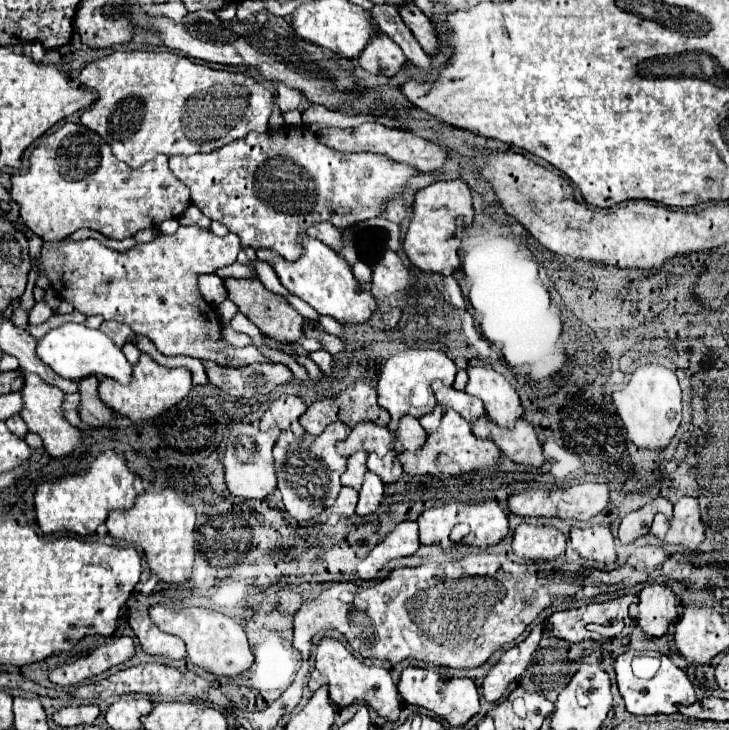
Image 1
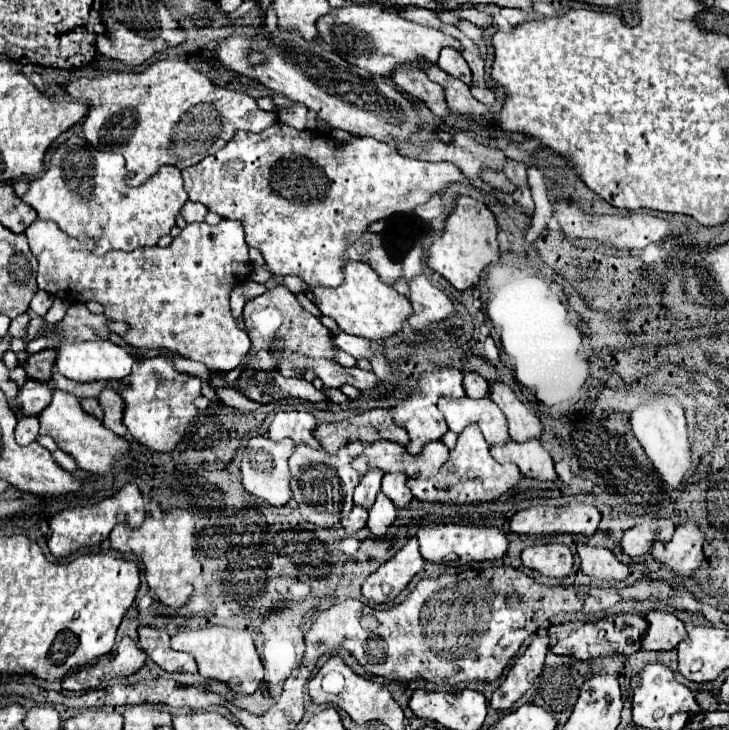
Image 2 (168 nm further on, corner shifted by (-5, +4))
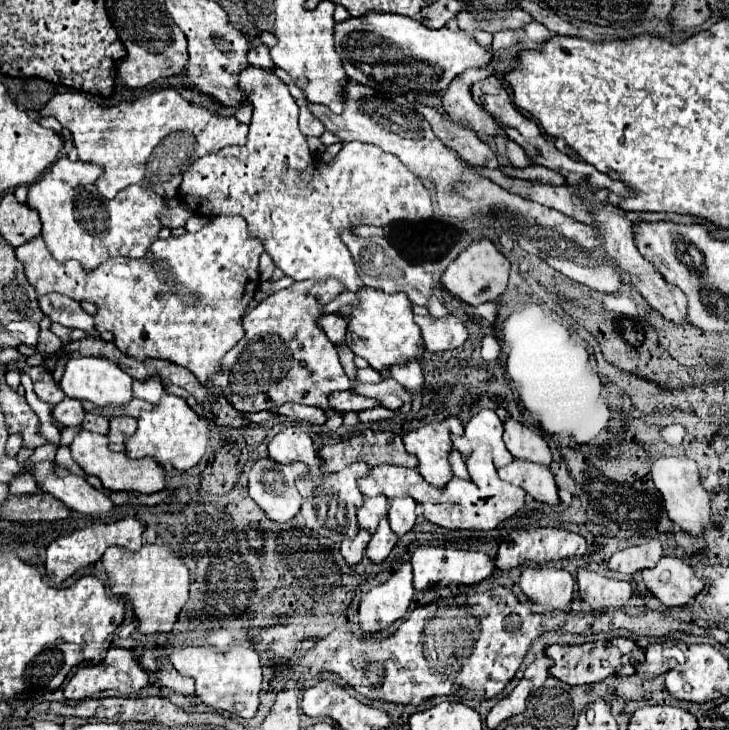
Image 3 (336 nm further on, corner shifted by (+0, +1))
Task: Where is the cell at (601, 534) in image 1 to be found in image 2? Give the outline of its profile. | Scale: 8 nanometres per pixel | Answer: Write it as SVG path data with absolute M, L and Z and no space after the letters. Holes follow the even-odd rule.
M577 544L577 554L581 558L581 570L587 576L607 582L621 582L629 576L629 568L621 564L607 548L591 548L587 544Z

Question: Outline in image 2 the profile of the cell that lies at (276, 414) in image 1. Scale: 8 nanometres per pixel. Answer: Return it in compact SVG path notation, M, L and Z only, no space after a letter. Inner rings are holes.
M277 412L269 428L269 438L273 442L291 438L295 444L305 444L315 428L317 422L311 412Z

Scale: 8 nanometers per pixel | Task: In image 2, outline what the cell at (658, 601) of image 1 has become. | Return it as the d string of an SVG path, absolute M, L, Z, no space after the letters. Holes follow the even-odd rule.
M651 610L647 614L647 624L647 632L641 640L643 650L673 650L687 636L683 622L675 614Z

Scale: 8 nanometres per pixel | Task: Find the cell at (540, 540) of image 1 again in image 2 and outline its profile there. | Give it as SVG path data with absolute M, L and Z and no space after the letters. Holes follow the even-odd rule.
M565 544L529 546L521 554L525 568L531 568L547 578L565 578L573 572L573 554Z

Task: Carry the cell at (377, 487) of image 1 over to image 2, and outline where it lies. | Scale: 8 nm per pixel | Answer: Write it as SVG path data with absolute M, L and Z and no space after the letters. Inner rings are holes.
M381 492L381 496L375 500L373 508L369 510L369 522L367 528L371 530L371 534L375 538L383 538L389 530L389 526L393 526L397 518L397 508L393 506L393 502Z

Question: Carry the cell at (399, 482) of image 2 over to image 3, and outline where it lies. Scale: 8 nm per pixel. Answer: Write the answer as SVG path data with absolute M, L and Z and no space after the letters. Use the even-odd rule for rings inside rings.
M408 497L400 499L390 499L390 509L388 509L388 521L392 531L400 537L406 531L414 527L416 521L416 501Z

